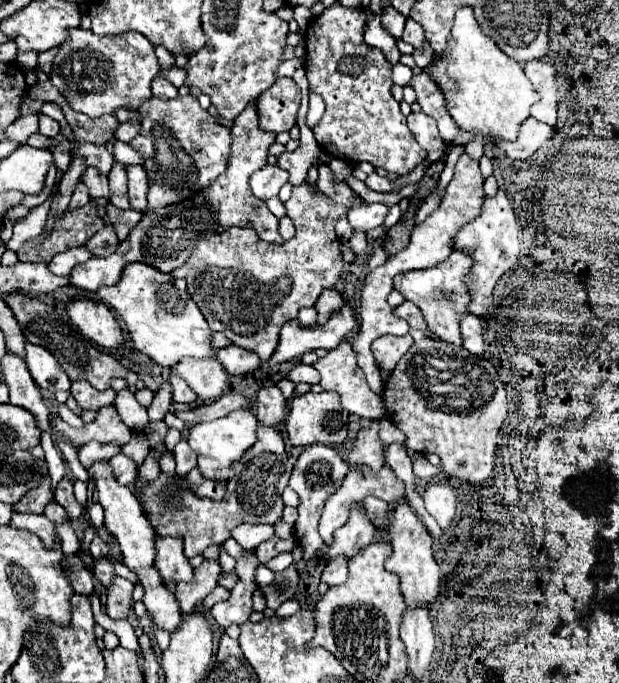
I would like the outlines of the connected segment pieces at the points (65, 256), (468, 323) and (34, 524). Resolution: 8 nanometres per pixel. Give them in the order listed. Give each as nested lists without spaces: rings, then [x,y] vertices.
[[[86,246],[70,248],[70,250],[54,256],[52,262],[48,264],[48,268],[50,268],[50,272],[54,272],[54,274],[58,274],[58,276],[68,276],[74,266],[84,264],[84,262],[88,262],[90,258],[92,258],[92,254],[88,252]]]
[[[468,312],[468,314],[462,316],[460,328],[462,328],[462,338],[464,338],[464,348],[466,348],[470,354],[482,356],[482,354],[484,354],[484,338],[482,338],[480,318]]]
[[[14,514],[10,520],[10,526],[30,530],[32,534],[36,534],[44,542],[44,546],[48,550],[54,548],[56,538],[58,538],[56,526],[44,514]]]

